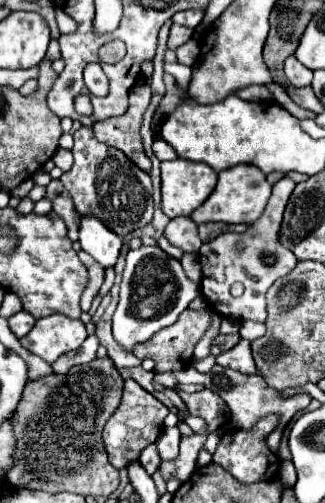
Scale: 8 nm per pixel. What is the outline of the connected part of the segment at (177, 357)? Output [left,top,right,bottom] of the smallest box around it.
[133,308,211,374]

